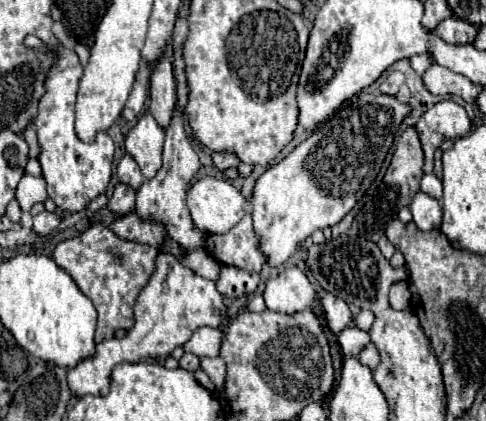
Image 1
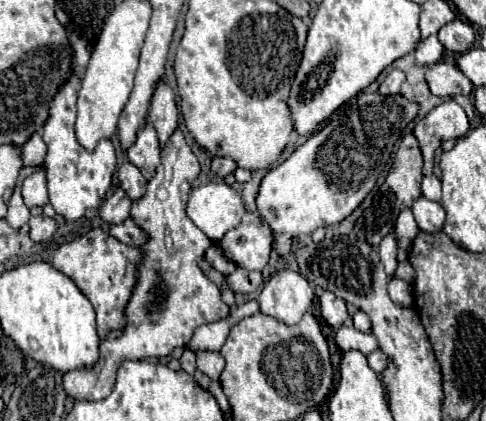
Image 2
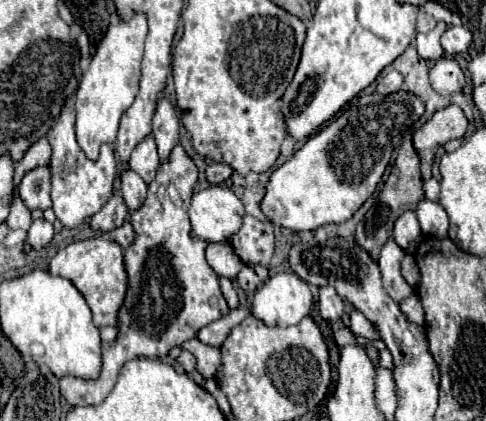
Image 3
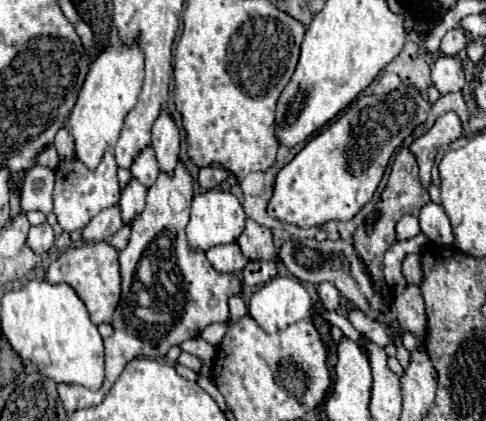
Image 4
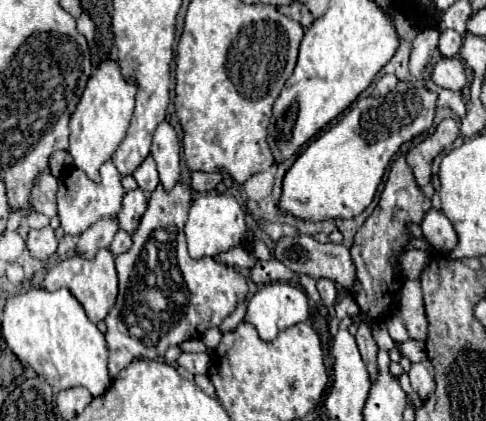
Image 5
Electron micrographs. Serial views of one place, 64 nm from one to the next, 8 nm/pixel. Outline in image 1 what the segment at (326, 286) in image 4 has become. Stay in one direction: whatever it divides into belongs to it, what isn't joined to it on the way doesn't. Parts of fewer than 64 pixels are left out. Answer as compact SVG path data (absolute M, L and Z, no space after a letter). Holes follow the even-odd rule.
M324 294L322 296L322 306L324 306L328 326L334 334L338 334L342 328L346 328L348 322L352 320L348 304L342 298L334 296L334 294Z

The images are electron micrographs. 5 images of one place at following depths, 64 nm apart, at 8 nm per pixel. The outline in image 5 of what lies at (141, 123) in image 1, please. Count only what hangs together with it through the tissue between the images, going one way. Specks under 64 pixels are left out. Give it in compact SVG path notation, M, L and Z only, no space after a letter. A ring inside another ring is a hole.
M148 156L148 158L144 160L144 164L140 164L140 168L134 172L134 178L136 178L138 186L140 186L146 194L150 194L150 192L156 190L156 186L158 186L160 180L158 180L156 162L152 160L152 156Z

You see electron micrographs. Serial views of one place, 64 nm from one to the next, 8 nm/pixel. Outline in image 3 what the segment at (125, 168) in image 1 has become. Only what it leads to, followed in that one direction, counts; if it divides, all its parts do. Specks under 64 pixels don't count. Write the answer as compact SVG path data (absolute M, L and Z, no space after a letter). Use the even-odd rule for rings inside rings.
M128 170L122 174L122 198L128 212L134 212L144 204L146 192L148 192L148 186L144 184L144 180L140 180L140 176L136 176L136 172Z

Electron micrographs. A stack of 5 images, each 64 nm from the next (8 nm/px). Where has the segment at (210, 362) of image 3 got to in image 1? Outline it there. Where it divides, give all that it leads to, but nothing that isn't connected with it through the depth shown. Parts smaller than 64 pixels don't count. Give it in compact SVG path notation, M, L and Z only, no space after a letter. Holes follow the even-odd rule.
M216 356L216 358L202 358L200 360L200 368L208 374L208 378L214 382L214 386L216 388L220 388L220 390L224 390L224 378L226 378L226 364L224 364L224 360L220 358L220 356Z

